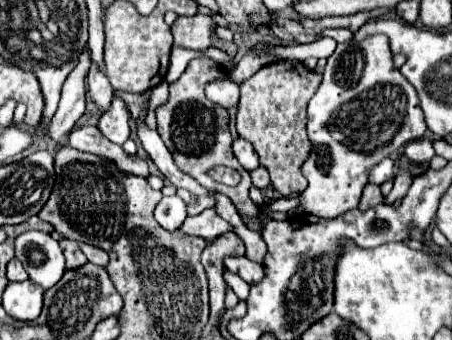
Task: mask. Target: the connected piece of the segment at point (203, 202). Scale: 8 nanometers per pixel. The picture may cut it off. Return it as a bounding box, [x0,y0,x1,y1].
[177,190,215,216]

